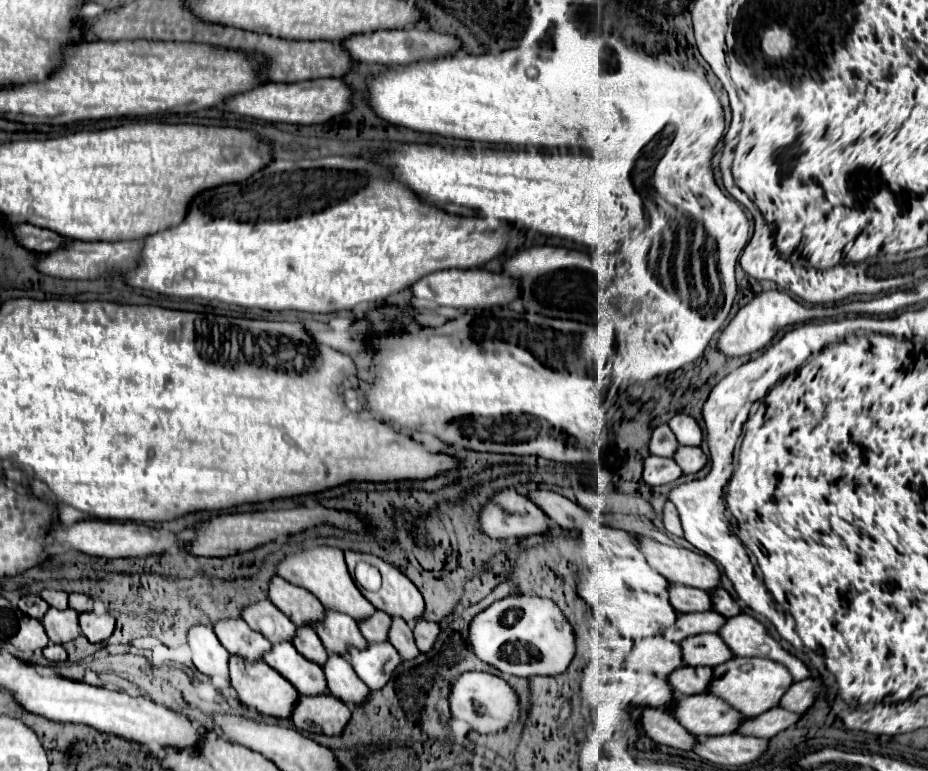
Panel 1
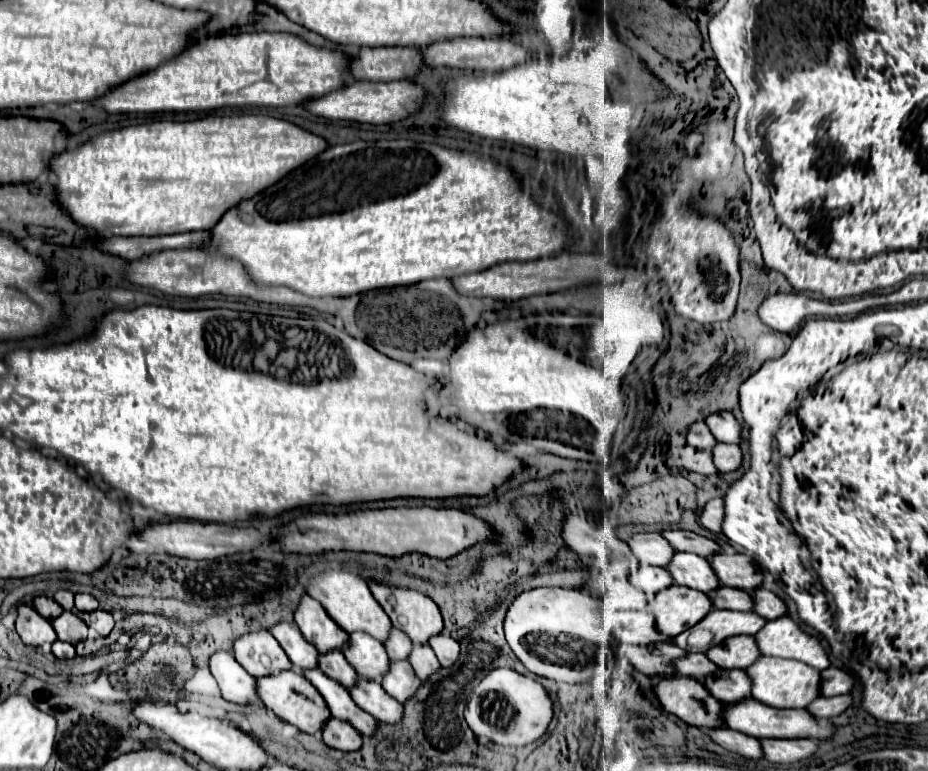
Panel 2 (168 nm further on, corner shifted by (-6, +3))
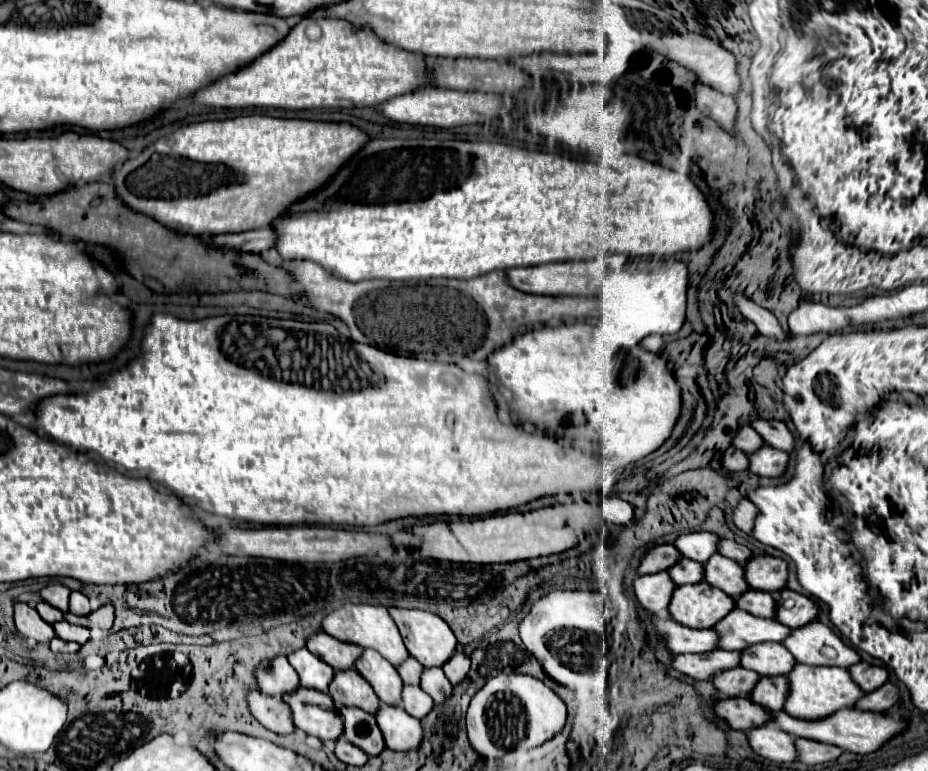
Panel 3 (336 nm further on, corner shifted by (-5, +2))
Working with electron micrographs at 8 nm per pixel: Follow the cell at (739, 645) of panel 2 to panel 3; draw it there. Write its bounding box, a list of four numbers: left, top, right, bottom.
[741,642,797,676]

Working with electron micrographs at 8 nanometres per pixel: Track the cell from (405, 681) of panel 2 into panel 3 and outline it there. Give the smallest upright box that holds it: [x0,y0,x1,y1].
[401,684,433,718]

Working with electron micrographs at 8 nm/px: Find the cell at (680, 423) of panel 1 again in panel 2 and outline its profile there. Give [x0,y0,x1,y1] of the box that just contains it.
[706,413,744,443]

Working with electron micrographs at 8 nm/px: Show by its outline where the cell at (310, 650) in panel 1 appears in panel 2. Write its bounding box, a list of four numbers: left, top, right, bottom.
[318,651,358,689]

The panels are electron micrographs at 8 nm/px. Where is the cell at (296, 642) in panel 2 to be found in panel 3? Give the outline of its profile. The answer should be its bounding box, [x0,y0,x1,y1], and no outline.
[287,648,333,692]

